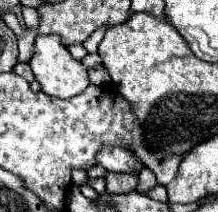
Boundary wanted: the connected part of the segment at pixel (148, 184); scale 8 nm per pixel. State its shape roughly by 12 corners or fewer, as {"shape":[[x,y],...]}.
{"shape":[[150,168],[138,174],[136,192],[148,194],[158,184]]}

